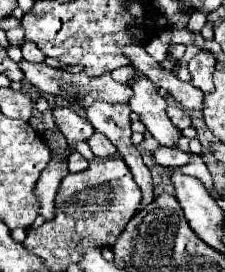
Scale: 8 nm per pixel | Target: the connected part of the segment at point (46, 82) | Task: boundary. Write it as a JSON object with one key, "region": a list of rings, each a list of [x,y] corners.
{"region":[[[22,61],[20,63],[20,69],[24,71],[24,77],[34,85],[38,87],[42,93],[48,93],[48,95],[60,95],[60,97],[66,97],[66,99],[72,99],[76,103],[82,103],[82,107],[88,107],[88,103],[92,103],[94,99],[100,99],[100,101],[108,101],[108,103],[126,103],[130,97],[132,97],[132,89],[128,85],[122,85],[122,83],[116,83],[110,73],[104,73],[102,77],[88,77],[84,73],[68,73],[68,71],[62,71],[62,69],[52,69],[48,67],[46,63],[26,63]]]}

